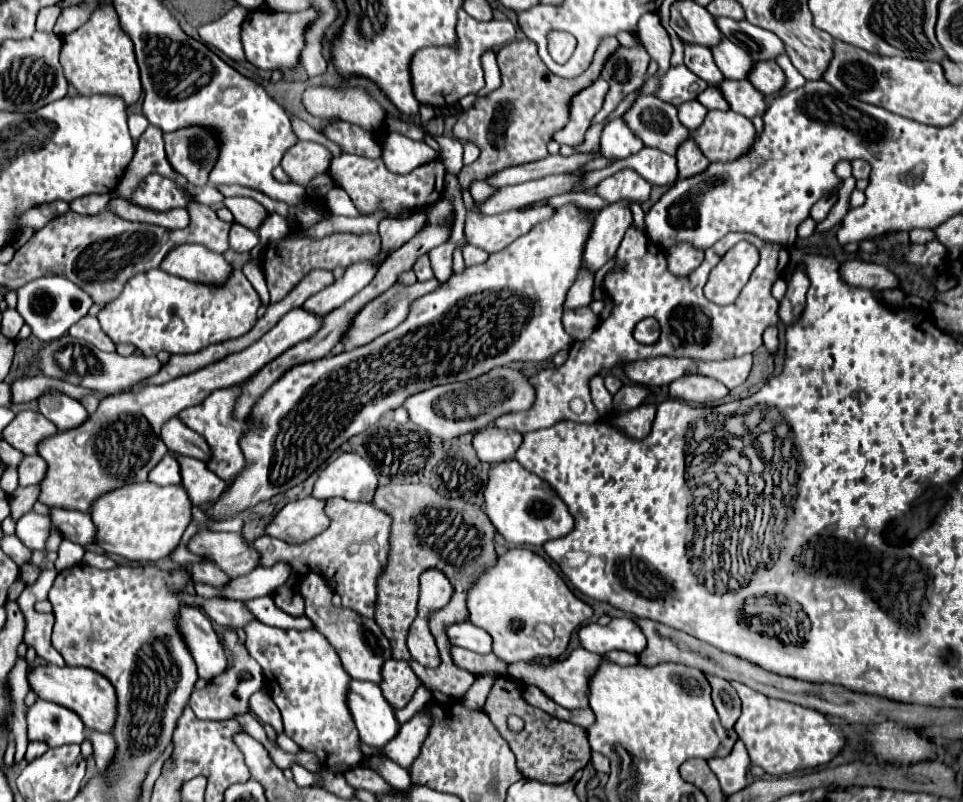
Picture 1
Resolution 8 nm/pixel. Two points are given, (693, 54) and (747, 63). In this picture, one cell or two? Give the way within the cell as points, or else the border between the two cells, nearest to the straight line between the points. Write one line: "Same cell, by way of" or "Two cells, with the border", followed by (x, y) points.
Two cells, with the border (711, 49), (716, 65), (718, 65), (720, 71), (724, 74), (725, 79)

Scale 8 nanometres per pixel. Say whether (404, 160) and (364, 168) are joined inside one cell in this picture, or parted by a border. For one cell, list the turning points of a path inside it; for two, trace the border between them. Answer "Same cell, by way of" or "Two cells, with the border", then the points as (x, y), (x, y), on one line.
Two cells, with the border (381, 158), (384, 165), (392, 173), (397, 173), (398, 175), (407, 175), (426, 163), (439, 160)

